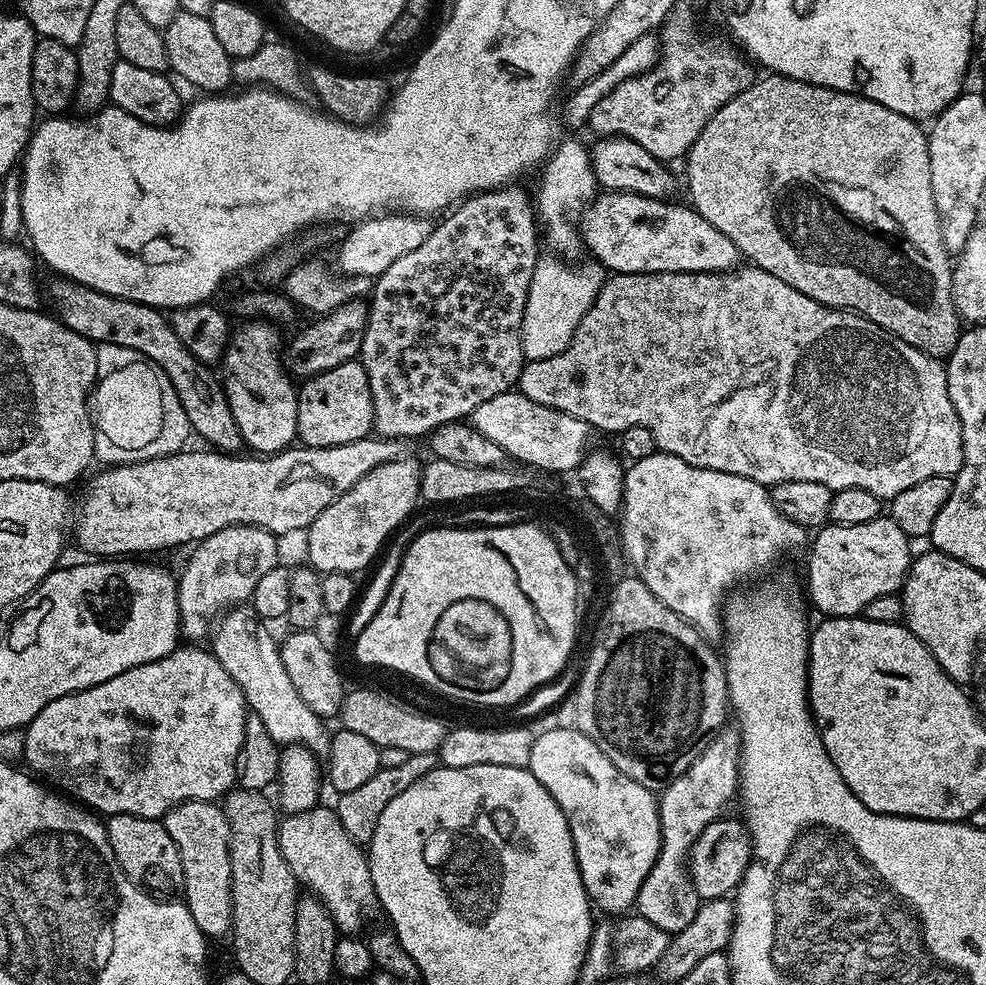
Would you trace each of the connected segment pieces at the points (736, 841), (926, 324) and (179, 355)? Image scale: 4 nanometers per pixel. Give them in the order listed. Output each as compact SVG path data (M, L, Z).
M716 819L701 832L688 854L688 872L701 901L723 900L735 893L752 860L752 835L745 821Z
M768 74L765 77L765 80L757 79L749 88L742 90L742 94L726 102L722 110L714 113L710 122L702 126L698 138L689 148L686 157L687 199L691 207L695 208L698 214L702 214L702 218L706 218L710 226L722 230L722 234L726 234L726 238L730 238L730 242L738 246L741 257L749 265L774 274L774 278L782 278L786 286L794 286L794 290L806 294L806 298L814 298L814 302L827 308L856 312L935 360L943 361L951 356L962 331L962 321L956 313L952 297L954 260L946 250L946 242L942 242L938 206L934 206L934 186L930 186L930 154L925 129L917 121L894 110L886 110L886 106L865 96L830 90L826 86L814 86L810 82L798 82L789 76Z
M52 279L56 280L43 281L42 284L42 296L51 315L74 330L74 334L82 334L82 338L97 346L126 346L126 350L138 350L150 358L150 362L154 362L170 378L174 394L178 394L178 402L182 402L182 410L186 410L189 429L195 435L197 432L208 443L205 445L209 449L229 454L241 451L240 431L228 405L221 377L217 373L215 376L209 365L198 362L198 358L182 346L182 338L174 334L171 319L161 309L151 308L142 302L130 302L126 298L114 298L90 286L75 284L73 280Z

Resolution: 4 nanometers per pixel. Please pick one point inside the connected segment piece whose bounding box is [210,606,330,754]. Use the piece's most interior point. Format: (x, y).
(243, 643)

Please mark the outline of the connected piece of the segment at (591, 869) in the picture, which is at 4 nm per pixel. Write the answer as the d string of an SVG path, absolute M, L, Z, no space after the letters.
M577 727L539 733L532 742L528 768L538 778L538 782L542 782L546 786L546 790L558 802L558 806L570 826L572 841L574 842L574 854L578 862L578 874L582 874L582 886L586 890L588 899L592 901L593 905L599 911L601 908L604 912L620 912L616 914L627 913L635 905L639 888L645 882L646 876L649 874L651 867L654 866L655 860L658 858L660 852L660 806L653 789L647 788L646 786L638 786L638 782L634 782L634 778L626 778L626 774L622 774L622 770L618 770L618 766L614 766L614 762L610 762L610 758L606 758L606 754L602 754L602 750L598 750L598 746L594 746L592 741L586 738L586 734L582 734Z

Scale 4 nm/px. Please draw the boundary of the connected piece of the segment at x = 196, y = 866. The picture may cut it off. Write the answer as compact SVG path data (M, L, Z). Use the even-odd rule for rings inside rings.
M188 800L184 804L175 804L164 817L162 823L166 834L174 838L178 846L178 858L182 862L182 903L188 907L190 914L202 930L205 938L212 936L227 937L232 931L232 879L230 878L230 826L219 803L211 800Z

